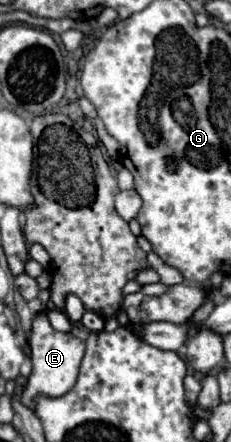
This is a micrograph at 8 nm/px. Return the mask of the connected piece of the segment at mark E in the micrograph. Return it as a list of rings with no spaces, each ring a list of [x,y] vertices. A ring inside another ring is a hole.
[[[39,314],[39,316],[35,316],[31,332],[29,332],[29,348],[31,348],[29,358],[31,358],[33,370],[31,370],[31,374],[27,378],[25,388],[23,388],[21,402],[27,408],[35,410],[35,398],[39,394],[51,396],[51,398],[59,398],[59,396],[67,394],[73,388],[73,384],[77,380],[77,374],[79,374],[79,366],[81,366],[83,354],[85,354],[85,342],[75,338],[73,334],[65,334],[65,332],[53,330],[53,326],[49,324],[47,316]]]

